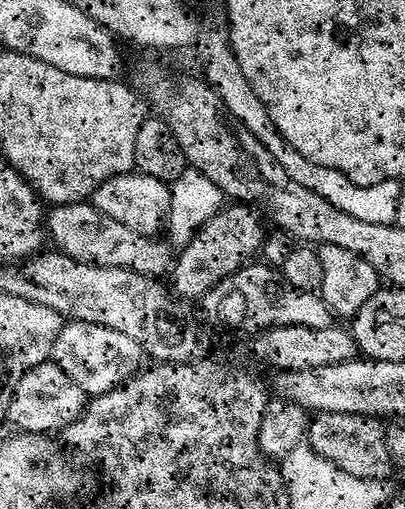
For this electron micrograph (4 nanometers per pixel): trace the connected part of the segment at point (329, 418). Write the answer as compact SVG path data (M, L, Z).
M317 412L310 417L306 439L317 455L323 456L348 474L365 480L384 479L383 456L385 460L385 432L381 428L381 419L373 416L358 416L348 412Z

